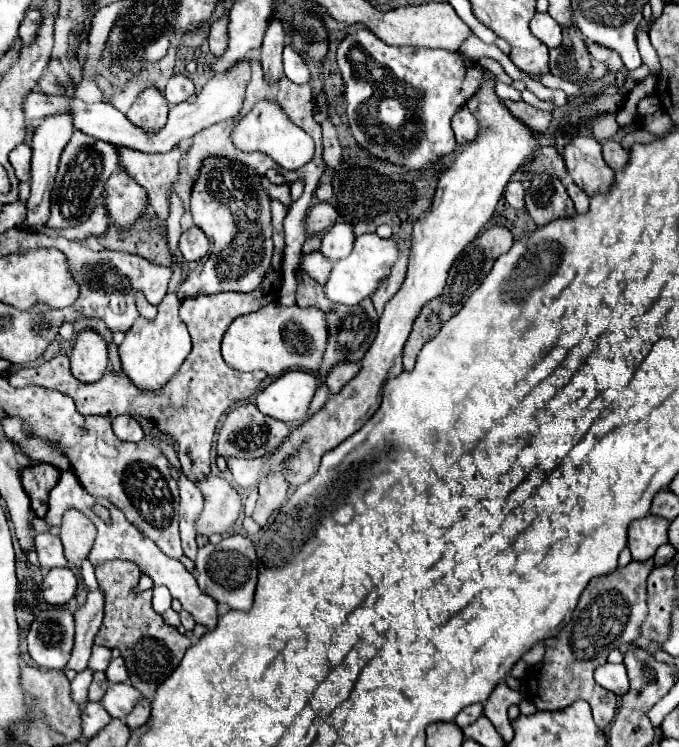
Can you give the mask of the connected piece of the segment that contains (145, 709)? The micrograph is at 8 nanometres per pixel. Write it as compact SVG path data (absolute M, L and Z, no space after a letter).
M142 698L142 700L138 702L138 706L128 714L128 718L126 718L126 726L128 726L130 730L140 728L140 726L144 726L144 724L148 722L148 718L150 718L150 702Z

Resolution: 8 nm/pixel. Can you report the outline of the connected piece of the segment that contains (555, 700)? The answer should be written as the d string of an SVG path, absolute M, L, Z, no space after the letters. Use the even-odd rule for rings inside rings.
M652 560L630 562L624 568L616 568L616 572L590 580L580 596L580 604L576 606L570 624L566 624L558 636L544 640L546 654L536 668L536 692L532 692L532 702L538 710L562 710L582 698L592 706L598 728L604 730L612 722L616 714L616 696L598 686L592 674L606 662L612 648L628 646L640 636L640 626L648 614L646 578L652 568Z

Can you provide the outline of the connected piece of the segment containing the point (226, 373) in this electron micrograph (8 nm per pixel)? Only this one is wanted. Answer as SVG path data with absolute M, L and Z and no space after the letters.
M272 200L272 224L274 224L274 256L270 270L266 272L260 288L254 292L220 292L212 296L194 296L182 302L180 306L180 318L188 326L188 332L192 336L192 352L188 354L188 360L180 366L180 370L170 378L170 382L158 390L158 392L144 392L138 390L126 376L116 376L114 372L106 372L102 380L94 384L84 384L76 380L70 372L68 356L56 356L48 362L44 362L38 368L20 368L10 372L8 382L14 388L24 388L38 384L42 388L52 388L58 392L64 392L70 396L76 404L76 410L80 414L102 414L102 416L120 416L128 414L132 418L146 418L154 422L154 426L168 434L176 446L178 446L178 460L182 464L182 472L188 476L188 480L198 482L204 480L210 474L210 450L212 440L216 432L216 424L220 416L232 408L236 402L250 398L266 378L264 372L238 372L230 368L220 354L220 342L226 332L226 328L234 322L234 318L242 314L256 312L264 308L270 302L278 300L278 292L282 286L282 256L284 256L284 216L286 206L278 200Z

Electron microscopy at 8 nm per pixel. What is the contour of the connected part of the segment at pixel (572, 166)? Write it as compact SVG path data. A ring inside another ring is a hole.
M578 134L562 156L568 174L588 196L602 194L614 184L614 170L604 162L602 148L592 136Z

